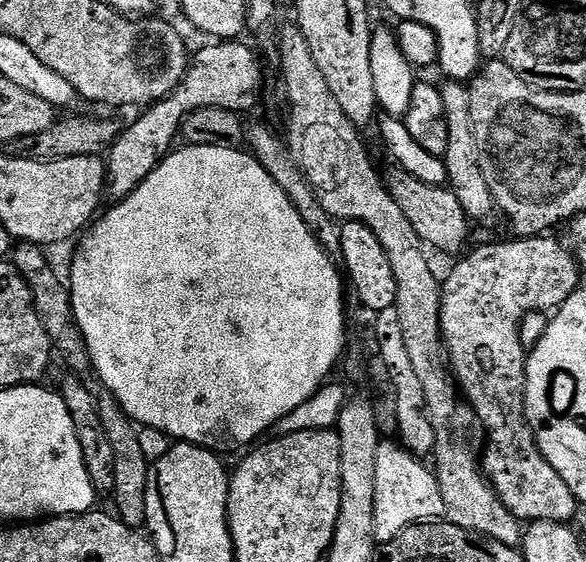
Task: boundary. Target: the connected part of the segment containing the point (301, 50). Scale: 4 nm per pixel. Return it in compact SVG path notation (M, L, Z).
M291 26L287 28L279 36L279 64L283 67L283 88L287 91L287 132L285 131L285 139L287 147L291 149L292 157L296 160L297 166L305 174L305 178L312 184L313 190L317 194L317 198L320 199L321 206L339 222L346 222L349 220L356 220L361 222L365 226L369 226L369 230L373 230L373 234L377 234L377 238L381 241L381 246L385 246L385 254L389 254L389 266L393 266L393 278L397 278L397 302L393 309L393 316L399 319L399 328L397 328L397 334L401 338L405 338L406 349L409 350L410 361L413 362L414 371L418 375L419 381L421 381L422 389L425 390L425 402L428 404L428 416L432 422L433 434L436 435L436 446L433 453L433 471L437 482L439 483L439 489L441 490L441 498L445 502L445 516L450 523L461 526L465 530L470 532L480 532L482 536L490 536L492 540L500 540L503 544L510 544L512 546L518 545L521 540L521 521L514 516L510 510L504 506L499 500L498 494L492 490L491 483L487 481L487 477L483 475L483 469L481 467L481 441L484 439L485 433L479 423L477 414L472 410L470 404L466 400L461 398L459 386L455 382L455 377L449 367L449 361L447 359L447 347L443 341L443 330L441 328L441 298L443 297L443 290L441 287L440 277L435 277L435 272L431 269L431 260L428 249L425 247L422 238L417 234L417 230L413 230L413 225L409 223L409 218L405 218L405 214L401 211L401 206L397 206L397 202L393 202L391 197L391 191L387 189L384 177L381 172L375 169L375 164L371 161L371 156L367 153L367 148L363 145L360 129L356 128L354 122L351 121L345 114L345 110L341 110L341 102L337 102L337 98L333 94L333 90L329 90L329 82L325 82L325 74L321 74L321 66L317 66L317 62L313 58L313 50L309 46L309 42L303 36L298 26Z

